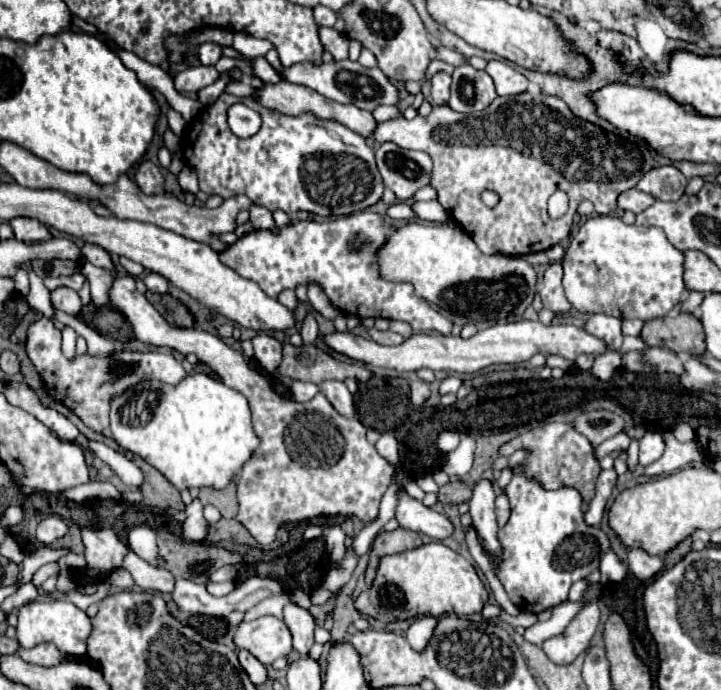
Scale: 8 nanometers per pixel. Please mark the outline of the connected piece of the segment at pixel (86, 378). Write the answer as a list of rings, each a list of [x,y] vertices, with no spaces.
[[[46,318],[36,320],[28,328],[26,350],[30,360],[38,368],[42,380],[46,382],[48,392],[56,400],[64,402],[94,432],[102,432],[108,426],[108,412],[110,412],[108,400],[112,398],[112,394],[120,394],[128,390],[128,386],[134,386],[136,382],[142,382],[142,380],[160,380],[168,384],[178,384],[180,380],[188,376],[182,364],[176,362],[172,354],[164,354],[164,352],[118,350],[116,354],[110,354],[104,358],[94,358],[90,354],[84,354],[68,362],[60,352],[60,330]]]

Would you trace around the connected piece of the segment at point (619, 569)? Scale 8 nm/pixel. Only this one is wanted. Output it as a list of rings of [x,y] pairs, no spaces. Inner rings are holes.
[[[606,554],[600,560],[600,572],[602,572],[600,582],[608,584],[608,582],[622,582],[630,570],[628,564],[624,564],[616,554]]]

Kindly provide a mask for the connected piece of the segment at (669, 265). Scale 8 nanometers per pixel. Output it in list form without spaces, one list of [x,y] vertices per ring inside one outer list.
[[[590,216],[572,238],[564,256],[564,288],[570,304],[584,314],[612,314],[620,318],[652,320],[672,312],[682,296],[686,296],[684,284],[684,252],[674,248],[660,228],[628,226],[618,216]]]

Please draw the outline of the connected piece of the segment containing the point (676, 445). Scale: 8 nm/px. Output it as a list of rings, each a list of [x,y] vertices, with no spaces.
[[[666,432],[664,442],[666,442],[666,450],[664,450],[662,458],[658,458],[650,466],[646,466],[646,470],[644,470],[646,476],[672,474],[672,472],[676,472],[676,470],[680,470],[680,468],[684,468],[684,466],[688,466],[692,462],[696,462],[696,464],[704,462],[704,454],[698,448],[696,440],[678,442],[672,432]]]

